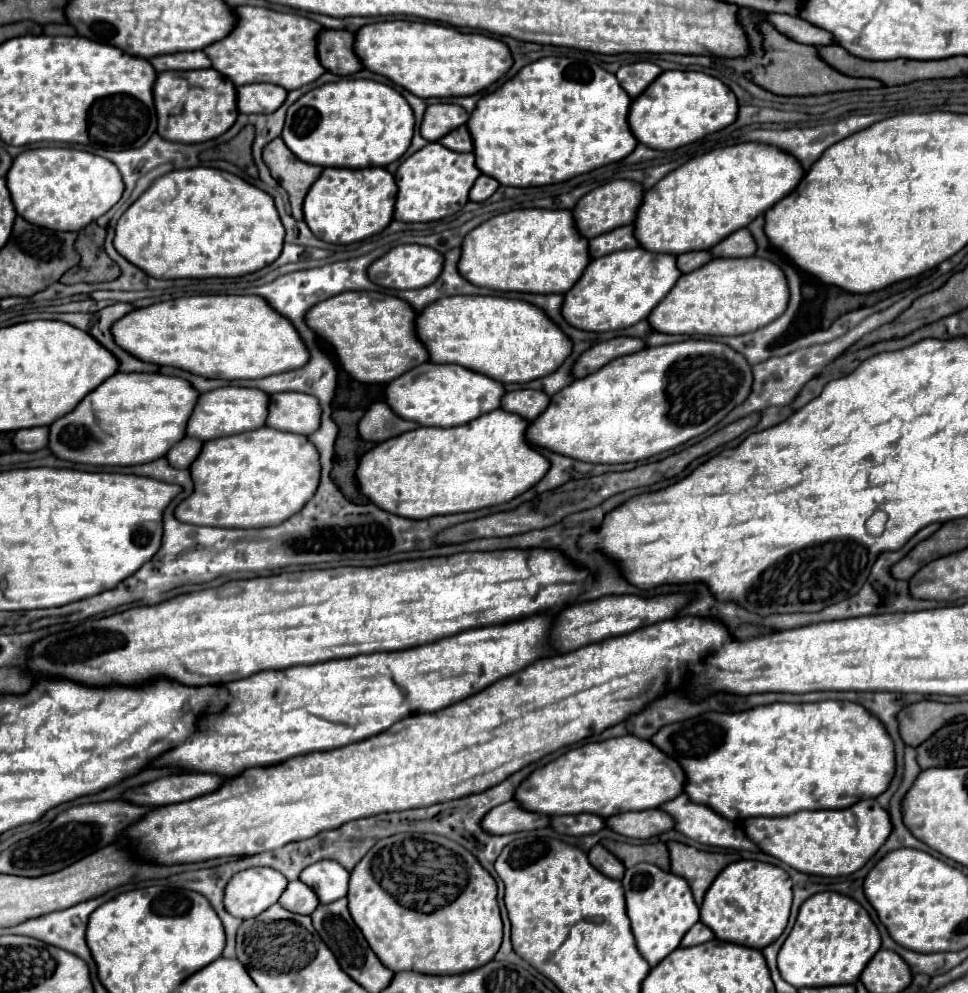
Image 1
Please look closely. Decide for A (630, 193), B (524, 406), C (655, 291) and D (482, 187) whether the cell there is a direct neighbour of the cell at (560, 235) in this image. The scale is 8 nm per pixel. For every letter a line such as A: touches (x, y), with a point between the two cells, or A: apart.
A: touches (576, 227)
B: apart
C: touches (579, 278)
D: apart

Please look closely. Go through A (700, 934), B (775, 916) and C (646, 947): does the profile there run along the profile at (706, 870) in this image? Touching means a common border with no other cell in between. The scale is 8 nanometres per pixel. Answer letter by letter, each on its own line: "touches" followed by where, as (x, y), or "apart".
A: apart
B: touches (714, 880)
C: touches (688, 886)

